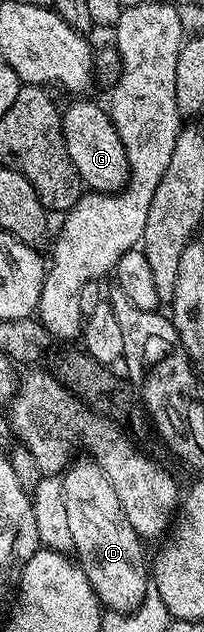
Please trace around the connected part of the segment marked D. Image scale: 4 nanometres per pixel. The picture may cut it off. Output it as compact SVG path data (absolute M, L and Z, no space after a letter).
M93 460L85 461L71 461L61 475L73 553L103 607L131 614L145 600L148 591L148 570L142 567L143 543L132 524L128 524L128 516L124 516L124 508L120 508L116 488L112 488L108 476Z

